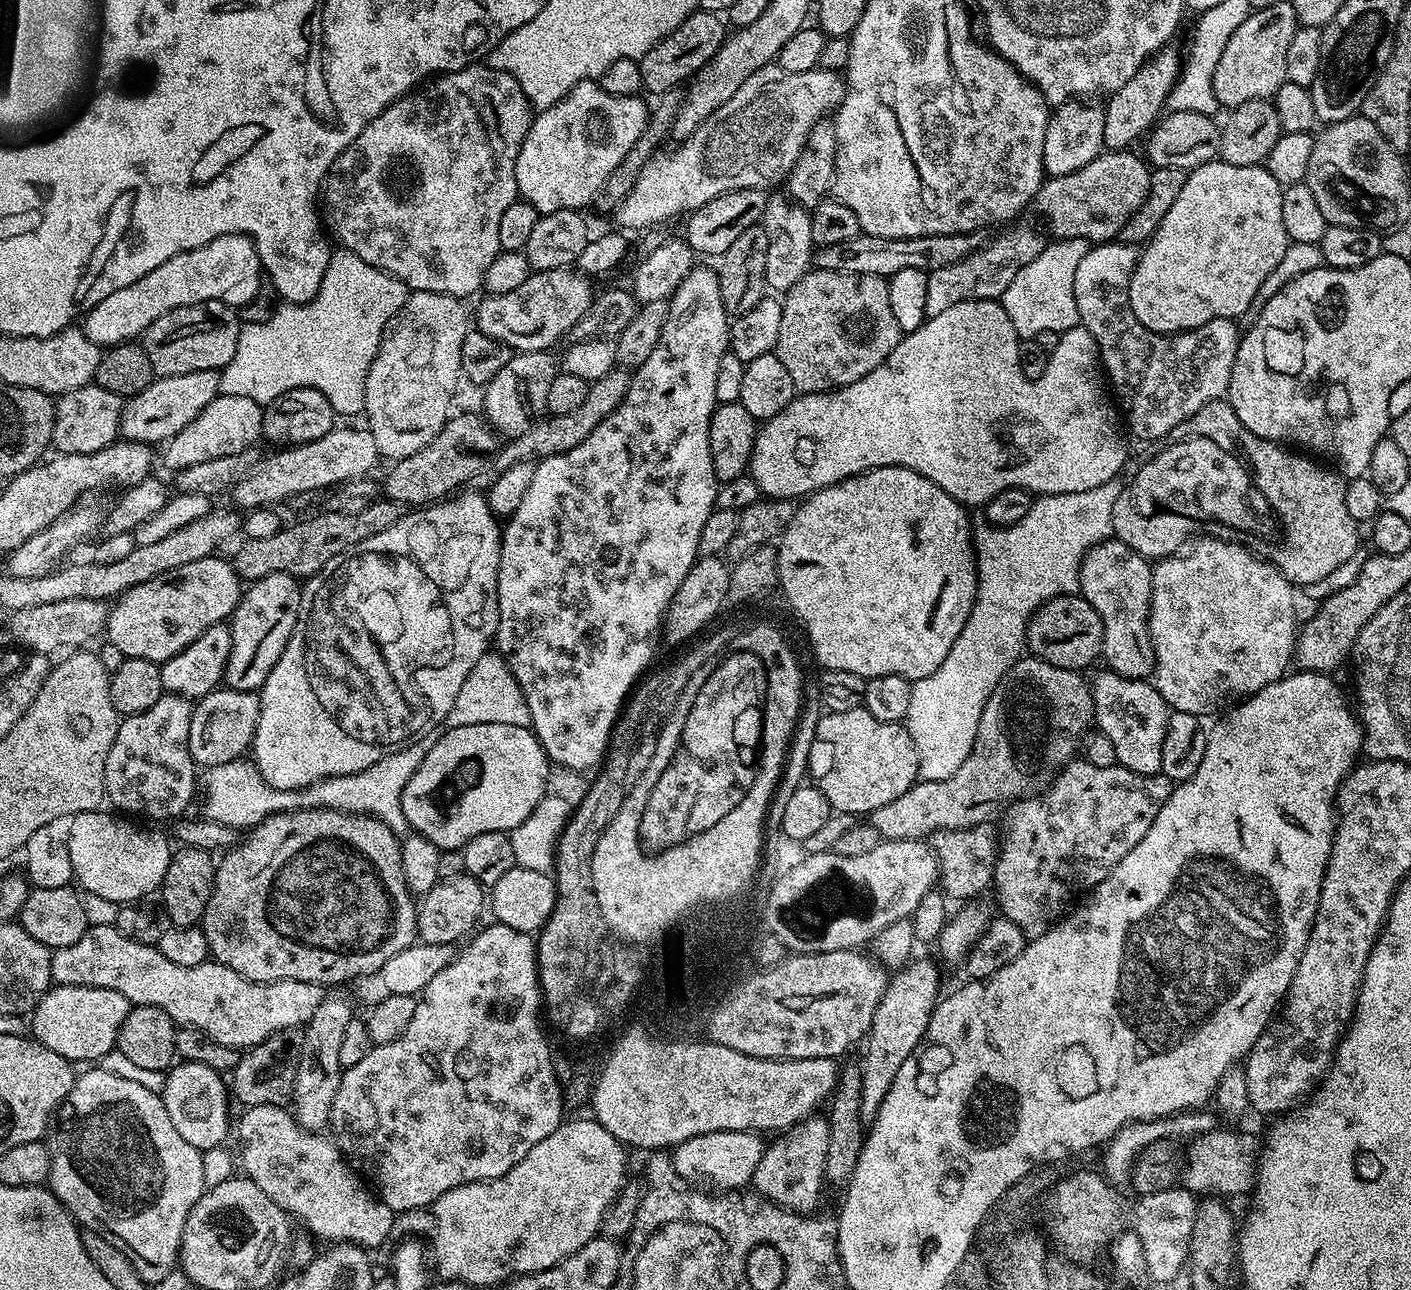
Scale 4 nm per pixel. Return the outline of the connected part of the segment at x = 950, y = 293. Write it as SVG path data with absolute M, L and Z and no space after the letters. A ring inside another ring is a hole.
M1012 228L1009 232L1002 233L997 240L989 239L984 247L962 258L962 262L954 262L954 266L942 266L942 270L928 273L925 317L942 314L942 310L958 302L999 300L1018 270L1022 270L1022 266L1034 262L1034 258L1042 254L1046 236L1041 229L1040 232L1036 228Z

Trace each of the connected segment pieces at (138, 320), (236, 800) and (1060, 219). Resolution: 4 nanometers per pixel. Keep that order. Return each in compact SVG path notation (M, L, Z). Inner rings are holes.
M222 234L222 238L214 238L214 242L206 242L206 246L198 246L198 250L186 250L182 254L174 254L158 270L150 270L138 282L126 286L126 290L114 290L110 298L102 298L98 306L94 306L86 313L82 320L82 327L86 338L90 342L101 346L115 346L137 339L162 314L170 314L179 308L195 308L207 305L207 300L216 300L234 291L239 284L244 284L261 275L260 255L249 236L242 234Z
M444 724L434 726L410 746L403 747L400 751L392 751L389 756L384 756L358 774L331 776L308 788L298 788L295 792L271 788L251 759L222 762L222 766L203 769L203 819L213 820L222 826L230 826L237 830L251 830L255 824L261 824L266 818L279 812L297 812L299 808L333 808L339 812L358 812L361 816L373 816L390 826L397 836L405 835L409 826L400 806L401 792L426 758L426 754L433 749L434 743L438 742L446 731L447 727Z
M1105 150L1098 158L1094 158L1094 162L1086 162L1082 170L1074 170L1074 174L1048 176L1037 190L1034 201L1037 214L1048 223L1047 235L1058 240L1082 238L1092 244L1115 241L1119 237L1122 226L1130 222L1130 218L1142 206L1142 202L1151 190L1152 173L1149 165L1143 155L1135 156L1134 152Z

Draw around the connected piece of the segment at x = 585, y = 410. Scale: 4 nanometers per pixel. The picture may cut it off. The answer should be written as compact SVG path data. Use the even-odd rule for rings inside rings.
M617 366L612 369L610 374L591 381L586 390L586 399L570 414L545 415L537 420L534 426L530 426L530 430L526 430L526 434L508 440L505 448L503 445L495 453L495 471L510 470L510 466L514 466L514 462L523 460L539 462L554 454L566 454L566 450L574 450L574 446L578 446L578 442L590 438L590 430L594 430L594 426L598 426L598 422L602 422L602 418L606 418L619 406L628 389L629 379L629 369Z

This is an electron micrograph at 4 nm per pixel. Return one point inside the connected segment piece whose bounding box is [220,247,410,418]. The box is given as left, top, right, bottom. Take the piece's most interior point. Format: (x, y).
(328, 344)

